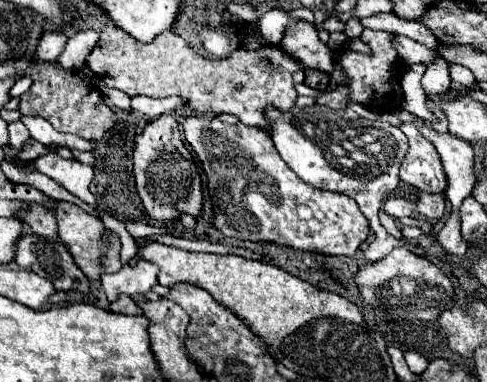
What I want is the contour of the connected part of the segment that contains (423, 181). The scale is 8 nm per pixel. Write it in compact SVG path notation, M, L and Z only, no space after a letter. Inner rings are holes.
M427 104L427 110L435 116L437 122L425 120L425 118L415 118L411 124L401 124L401 130L409 138L409 152L401 164L401 180L427 192L445 192L447 188L447 174L441 166L439 152L435 152L435 146L419 132L419 124L427 124L427 128L435 132L447 134L447 116L435 108L435 104Z

